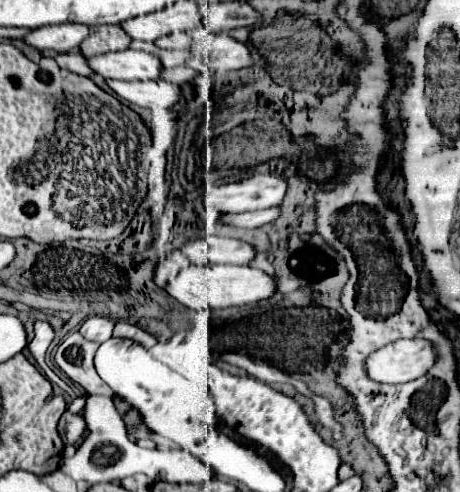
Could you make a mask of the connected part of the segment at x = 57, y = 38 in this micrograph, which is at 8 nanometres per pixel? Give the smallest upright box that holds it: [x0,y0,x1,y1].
[25,23,93,53]

